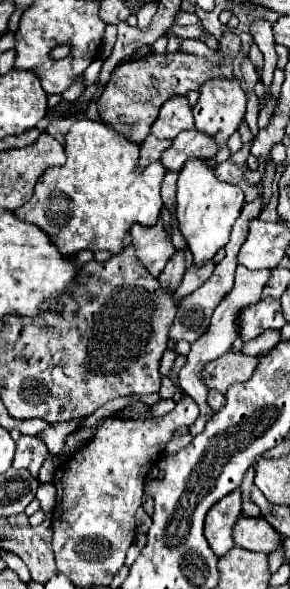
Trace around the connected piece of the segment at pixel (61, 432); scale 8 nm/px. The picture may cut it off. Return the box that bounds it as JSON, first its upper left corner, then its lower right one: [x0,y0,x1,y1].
[38,420,80,456]

